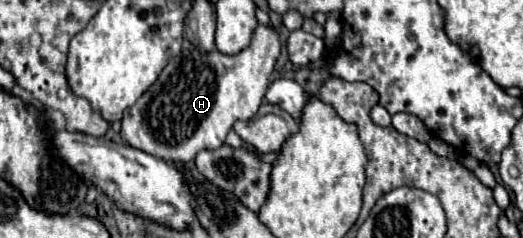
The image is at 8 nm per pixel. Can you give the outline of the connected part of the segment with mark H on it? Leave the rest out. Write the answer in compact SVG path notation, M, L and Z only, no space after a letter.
M259 25L257 31L253 33L251 45L239 51L237 55L225 55L219 53L217 49L207 53L193 49L187 55L171 57L165 69L161 71L161 75L157 77L157 81L141 95L141 99L135 105L125 109L121 119L121 133L119 133L121 139L135 149L141 149L145 153L157 155L159 159L175 161L175 163L187 163L195 159L195 155L203 149L221 147L235 121L251 119L257 113L263 95L269 87L279 51L281 51L281 43L275 29Z

